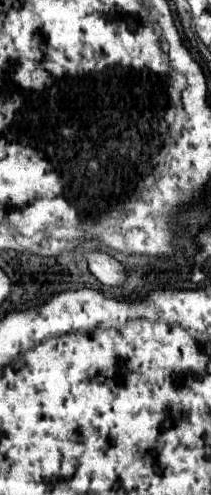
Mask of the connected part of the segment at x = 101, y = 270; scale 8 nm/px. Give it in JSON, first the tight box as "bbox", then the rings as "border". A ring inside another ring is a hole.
{"bbox":[87,250,125,286],"border":[[[93,250],[87,254],[87,264],[91,274],[103,282],[105,286],[123,286],[125,282],[125,272],[121,268],[121,264],[109,256],[107,252],[101,250]]]}

